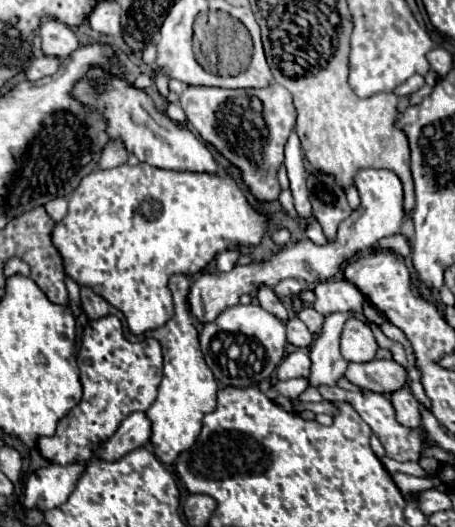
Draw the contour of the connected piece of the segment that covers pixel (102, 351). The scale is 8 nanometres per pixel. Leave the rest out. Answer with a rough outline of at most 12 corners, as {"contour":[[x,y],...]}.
{"contour":[[115,315],[87,323],[81,401],[39,437],[61,465],[91,459],[163,377],[159,341]]}

